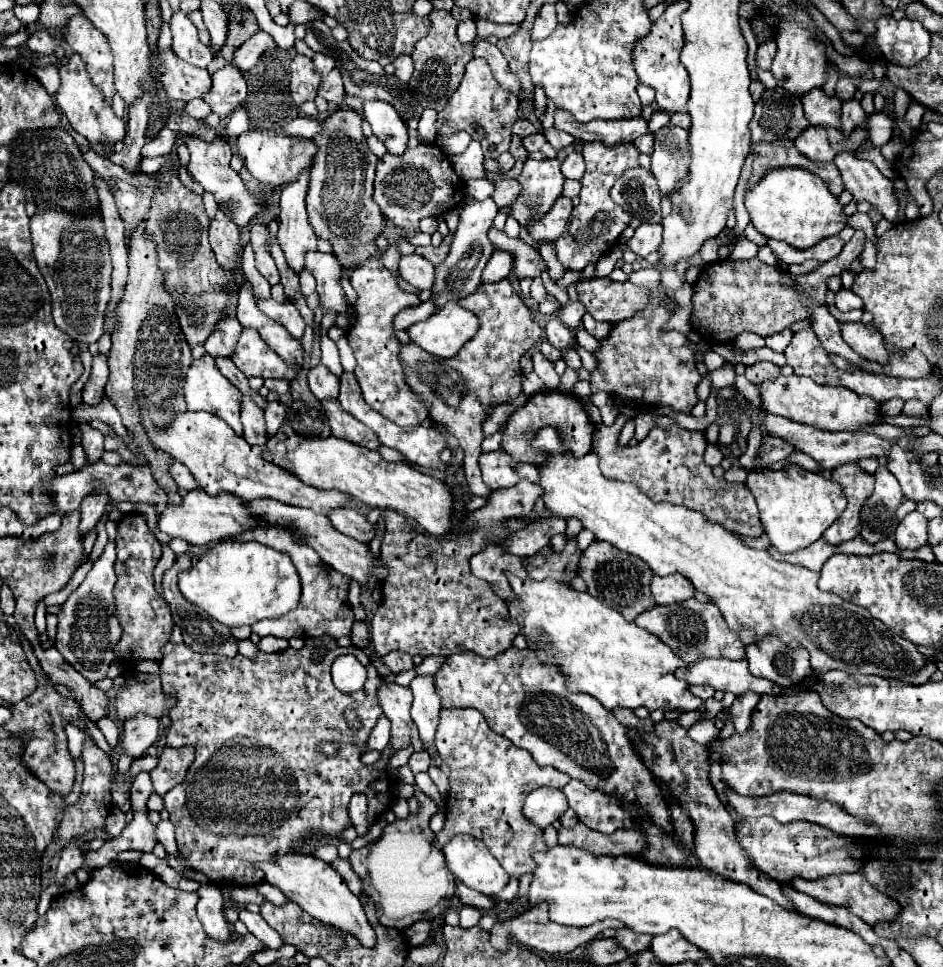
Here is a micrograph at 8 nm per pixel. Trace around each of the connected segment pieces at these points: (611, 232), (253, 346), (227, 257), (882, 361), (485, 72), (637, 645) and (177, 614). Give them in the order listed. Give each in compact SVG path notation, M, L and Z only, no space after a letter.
M591 142L583 146L583 158L585 158L585 174L581 178L581 202L577 208L573 208L569 216L567 230L557 238L557 258L563 262L565 270L581 272L587 264L595 264L603 254L611 250L611 246L617 242L617 238L623 234L623 230L629 226L629 214L623 212L619 206L611 206L611 180L619 178L627 168L637 168L639 166L639 150L635 144L619 144L611 150L607 150L599 142Z
M243 330L239 342L235 344L233 364L247 376L259 376L259 378L285 378L293 380L301 368L295 368L293 364L287 364L281 356L277 356L255 330Z
M219 204L215 218L209 226L209 242L217 256L217 262L223 268L235 268L237 266L237 250L241 246L239 242L239 228L235 228L235 222L227 216L223 210L223 204Z
M845 322L845 324L841 326L841 336L843 336L843 340L845 340L861 358L865 358L865 360L869 360L869 362L877 362L879 366L887 366L887 364L889 364L891 354L885 350L883 336L881 336L871 324L865 326L865 324L861 324L861 322Z
M473 58L465 66L465 76L457 88L457 92L447 102L447 108L439 112L437 118L437 134L453 134L457 130L465 130L483 146L485 158L497 158L509 148L511 126L517 122L519 100L513 92L505 90L493 76L491 66L483 58Z
M505 572L505 576L515 592L515 600L507 602L509 618L517 620L527 646L545 664L555 664L569 674L573 692L591 694L607 710L617 706L631 710L639 706L649 710L681 708L685 712L703 708L703 700L687 690L689 684L675 678L675 668L681 668L683 662L657 636L635 622L627 622L591 594L577 592L559 580L521 580L511 572Z
M181 554L175 558L173 566L169 570L165 570L163 574L163 580L161 580L161 586L163 586L163 598L167 600L167 604L171 606L171 612L173 612L173 620L175 624L181 628L183 632L183 642L187 642L189 648L195 648L195 652L215 652L215 654L221 654L221 656L237 656L237 644L235 640L229 636L229 628L225 628L223 624L211 620L211 616L207 616L203 610L199 610L195 604L187 602L179 588L177 588L177 574L179 570L189 570L191 568L191 556L189 554Z

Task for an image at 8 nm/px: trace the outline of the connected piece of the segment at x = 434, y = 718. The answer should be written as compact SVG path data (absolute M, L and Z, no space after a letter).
M417 676L413 678L409 688L413 690L411 718L419 728L421 742L427 748L431 748L435 744L435 732L439 726L439 710L441 710L441 700L433 688L433 678Z

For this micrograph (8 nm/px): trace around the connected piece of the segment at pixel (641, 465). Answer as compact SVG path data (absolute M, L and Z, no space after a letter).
M597 426L593 434L593 452L599 456L601 472L609 478L635 482L653 500L665 500L703 512L709 520L723 524L727 530L757 538L763 534L759 510L753 494L745 484L731 484L723 478L715 478L713 468L705 464L703 454L707 440L703 432L689 432L681 426L659 428L655 426L645 440L635 446L619 446L619 426Z

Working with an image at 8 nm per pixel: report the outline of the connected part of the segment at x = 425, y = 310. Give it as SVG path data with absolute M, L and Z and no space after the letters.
M429 298L427 302L415 306L415 308L407 308L403 312L399 312L399 316L395 316L395 330L407 330L409 326L427 320L433 312L435 312L435 302L433 298Z

